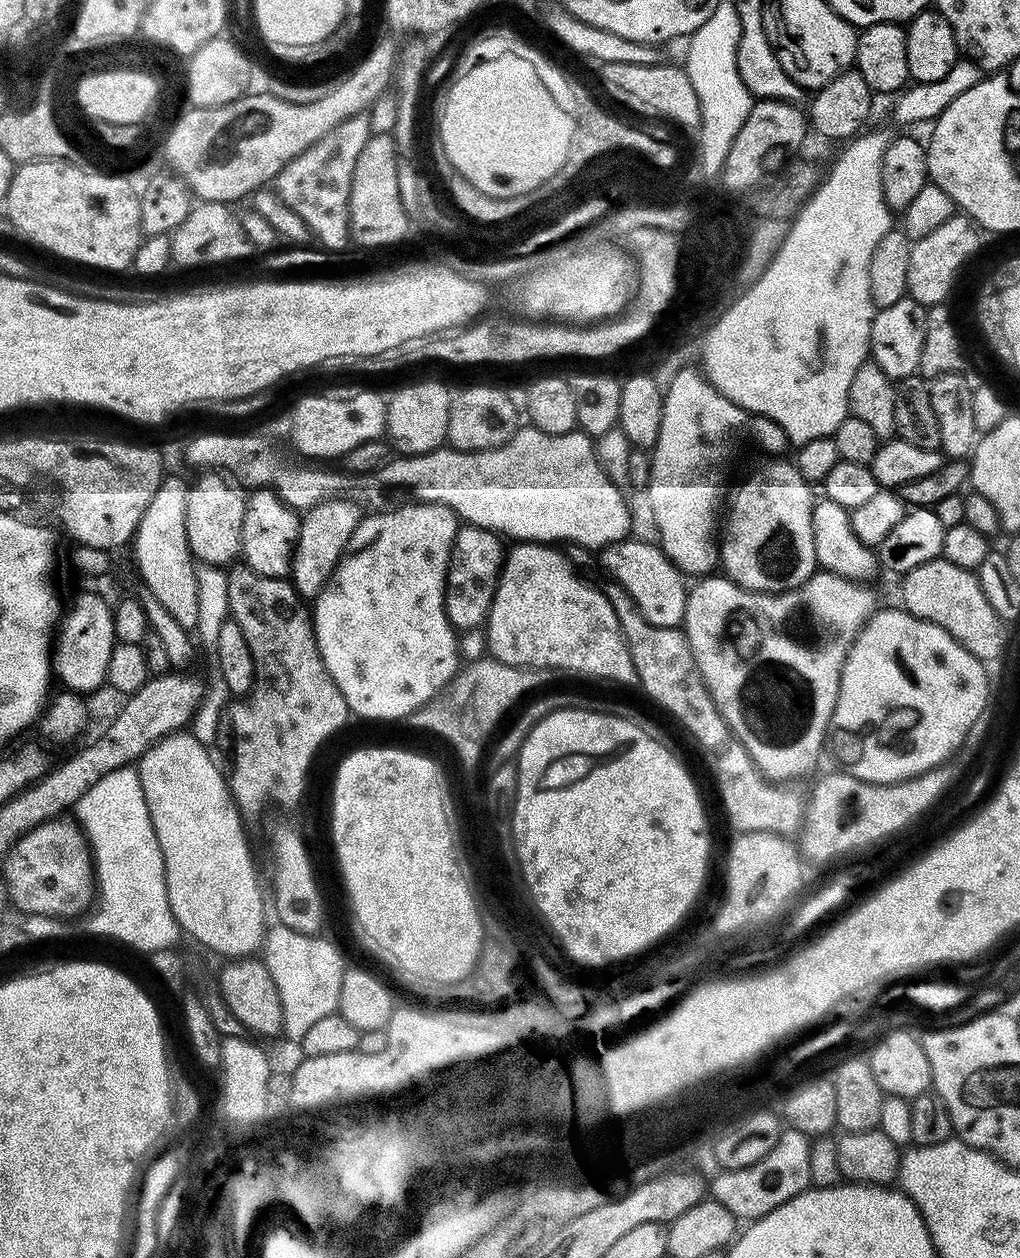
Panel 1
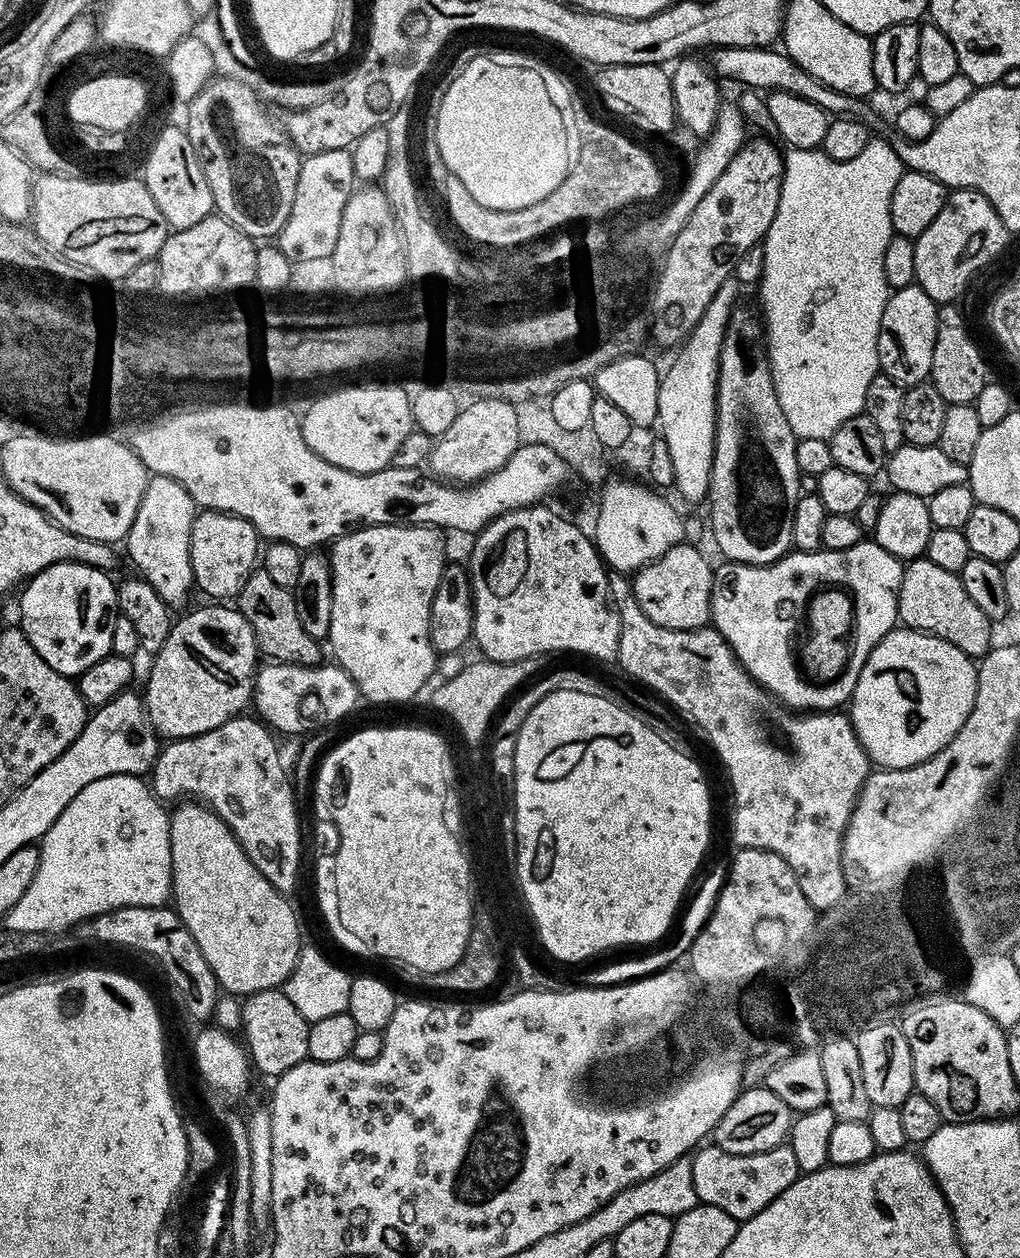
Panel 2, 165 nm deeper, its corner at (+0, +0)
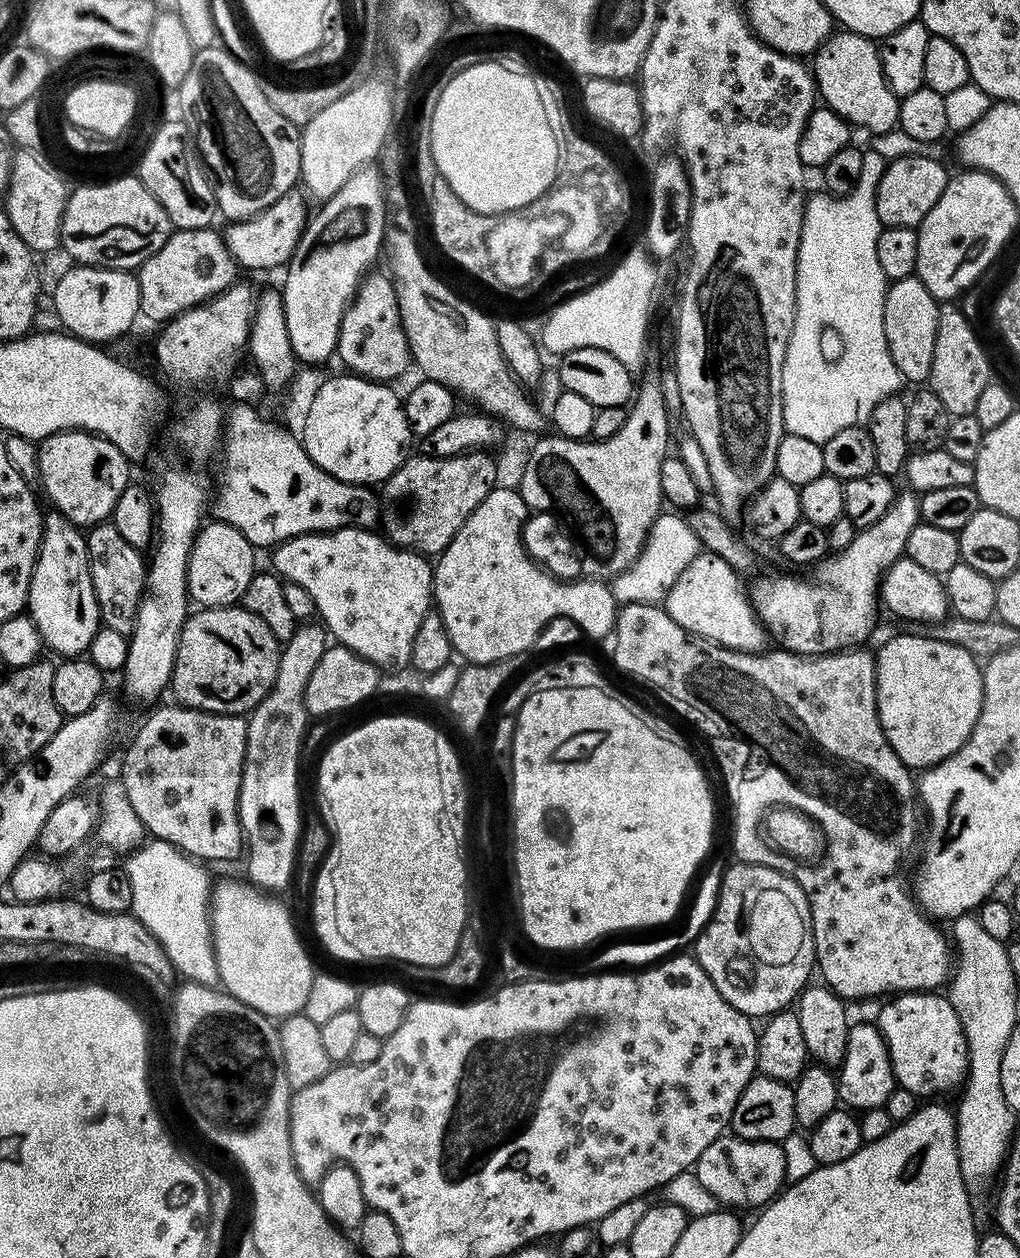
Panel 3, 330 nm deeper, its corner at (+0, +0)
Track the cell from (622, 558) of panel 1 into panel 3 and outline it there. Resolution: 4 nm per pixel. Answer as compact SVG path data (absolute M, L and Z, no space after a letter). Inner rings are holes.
M701 550L679 574L668 596L662 601L665 612L687 632L702 640L712 640L739 652L759 653L765 647L766 629L752 608L745 581L718 554Z

